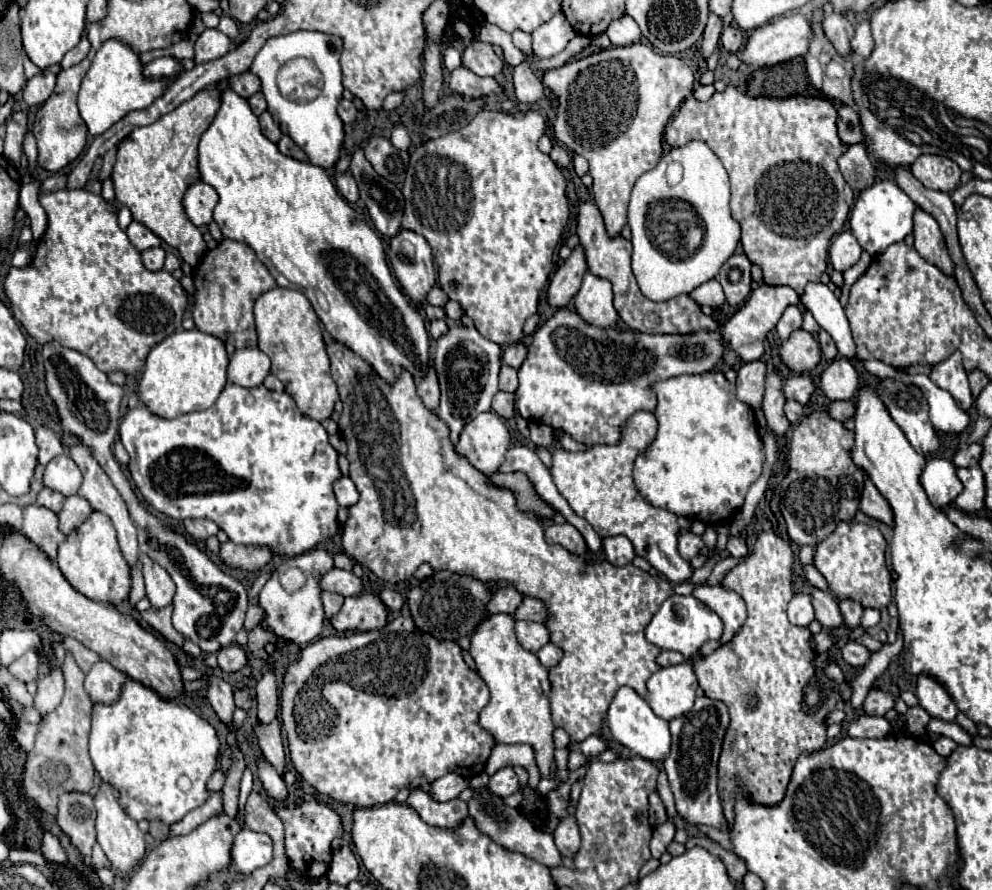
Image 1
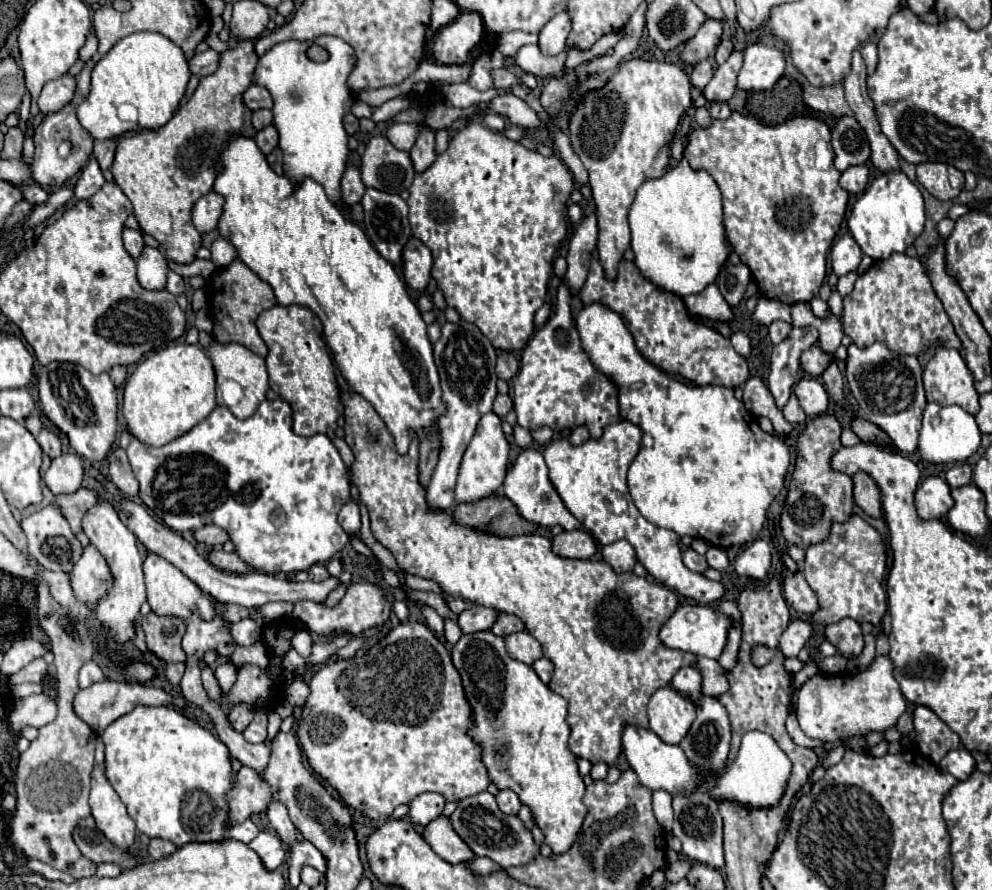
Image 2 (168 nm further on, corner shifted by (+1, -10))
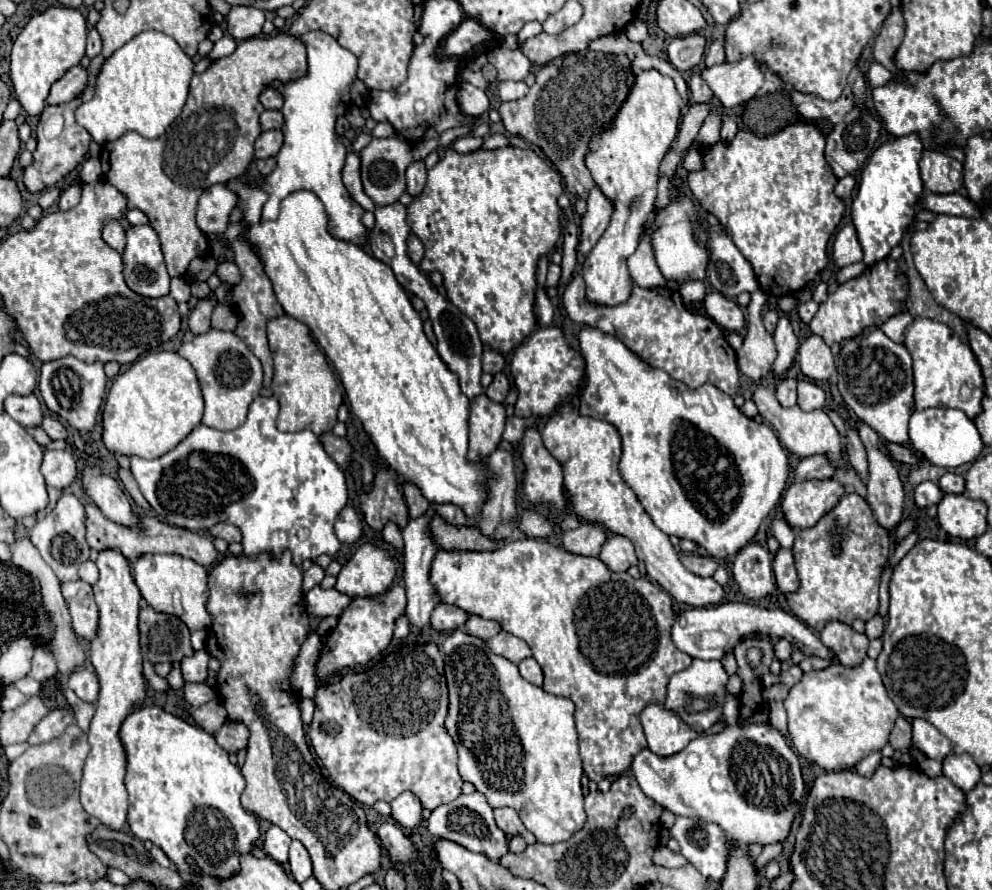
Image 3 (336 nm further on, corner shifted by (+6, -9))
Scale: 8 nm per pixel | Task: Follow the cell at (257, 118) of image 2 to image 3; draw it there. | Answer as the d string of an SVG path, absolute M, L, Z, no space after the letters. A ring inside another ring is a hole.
M264 110L260 114L260 124L262 124L262 130L280 128L282 126L282 114L278 110Z

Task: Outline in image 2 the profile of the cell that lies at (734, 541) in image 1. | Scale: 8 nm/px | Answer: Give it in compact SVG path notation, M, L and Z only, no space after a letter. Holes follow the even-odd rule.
M757 539L745 547L735 559L737 575L765 581L771 573L771 547L767 541Z

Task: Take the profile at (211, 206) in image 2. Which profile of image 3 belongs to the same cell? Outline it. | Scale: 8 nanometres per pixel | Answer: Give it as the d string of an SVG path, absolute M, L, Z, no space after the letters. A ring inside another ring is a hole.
M214 184L202 192L196 208L196 224L206 234L216 234L222 238L228 216L236 206L236 194L226 188L226 184Z

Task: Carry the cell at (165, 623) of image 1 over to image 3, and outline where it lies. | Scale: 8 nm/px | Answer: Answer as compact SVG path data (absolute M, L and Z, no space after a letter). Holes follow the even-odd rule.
M150 606L140 610L140 648L152 664L180 662L194 654L186 624L180 618L160 614Z

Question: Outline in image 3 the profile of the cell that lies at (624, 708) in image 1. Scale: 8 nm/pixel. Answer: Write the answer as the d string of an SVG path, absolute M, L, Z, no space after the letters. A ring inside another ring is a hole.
M734 724L714 734L700 734L684 750L666 758L644 748L634 756L632 772L642 792L662 808L716 822L740 846L786 840L796 814L794 802L804 790L796 750L768 724Z

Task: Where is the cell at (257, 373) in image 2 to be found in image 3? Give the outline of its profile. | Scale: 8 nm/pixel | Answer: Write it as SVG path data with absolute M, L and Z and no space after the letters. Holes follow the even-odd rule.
M208 330L206 334L196 336L192 342L182 344L178 354L192 362L200 378L206 406L202 424L218 430L234 430L242 426L246 422L250 404L258 398L262 390L262 364L248 350L248 346L234 332Z

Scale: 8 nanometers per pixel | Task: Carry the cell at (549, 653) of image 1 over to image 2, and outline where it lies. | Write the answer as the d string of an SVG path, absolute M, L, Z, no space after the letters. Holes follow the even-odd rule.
M541 657L541 659L537 659L537 661L533 663L533 669L535 669L535 673L539 675L539 679L547 685L549 679L551 679L551 675L553 675L553 663L551 663L547 657Z

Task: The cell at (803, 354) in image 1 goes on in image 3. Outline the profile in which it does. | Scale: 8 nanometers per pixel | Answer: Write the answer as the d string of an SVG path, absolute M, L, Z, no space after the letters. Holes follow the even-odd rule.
M808 336L800 344L798 364L810 380L828 380L836 370L834 356L820 336Z

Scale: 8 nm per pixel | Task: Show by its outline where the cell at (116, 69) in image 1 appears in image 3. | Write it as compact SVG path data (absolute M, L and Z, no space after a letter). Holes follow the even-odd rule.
M146 30L128 40L122 48L118 48L110 58L104 60L98 76L96 76L96 92L94 98L84 102L76 110L76 122L88 130L88 134L98 142L112 142L120 138L124 132L134 130L142 134L144 138L158 138L166 132L166 128L178 118L186 96L188 96L188 86L192 80L192 60L182 52L182 48L172 40L170 36L156 32L156 30Z

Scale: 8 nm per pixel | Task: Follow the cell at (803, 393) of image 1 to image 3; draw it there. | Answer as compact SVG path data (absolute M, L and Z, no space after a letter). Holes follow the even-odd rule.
M810 380L798 382L798 406L802 410L818 410L824 406L824 402L826 402L826 394L818 384Z

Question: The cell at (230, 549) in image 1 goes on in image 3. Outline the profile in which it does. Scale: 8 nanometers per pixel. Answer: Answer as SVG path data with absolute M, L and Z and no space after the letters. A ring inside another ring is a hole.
M94 502L84 504L84 508L86 508L86 542L94 550L104 550L104 546L116 546L116 550L120 550L128 560L134 560L140 554L148 554L148 552L150 554L156 554L156 552L180 554L184 558L198 562L204 568L210 568L218 562L218 550L214 548L212 540L206 538L206 536L200 536L196 532L184 530L184 528L178 528L178 526L168 526L166 522L160 522L152 516L142 516L142 522L144 522L142 530L128 530L128 528L124 528L124 526L112 522L112 520L108 520Z

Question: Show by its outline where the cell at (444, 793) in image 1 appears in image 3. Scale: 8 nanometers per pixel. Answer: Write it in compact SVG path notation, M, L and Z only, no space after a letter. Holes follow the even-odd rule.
M404 792L400 794L392 804L392 816L398 824L406 826L406 828L414 828L422 822L422 802L412 794L412 792Z

